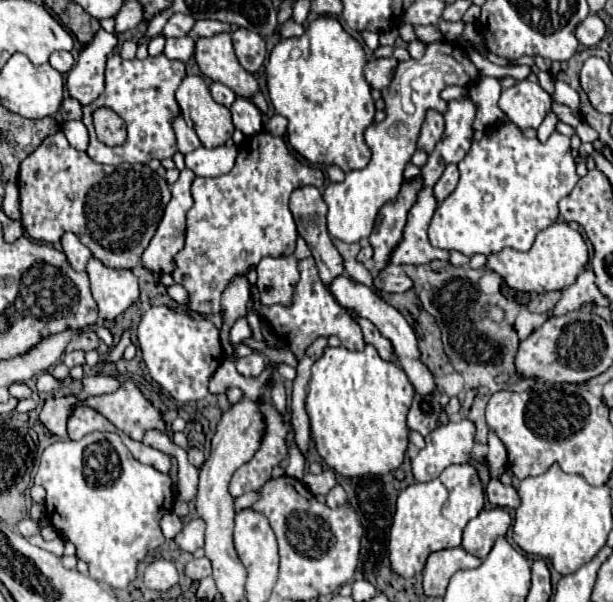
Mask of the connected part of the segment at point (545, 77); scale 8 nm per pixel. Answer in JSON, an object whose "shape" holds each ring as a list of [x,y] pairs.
{"shape":[[[536,65],[532,67],[534,69],[534,75],[538,77],[538,81],[540,81],[540,85],[550,93],[550,95],[554,95],[554,79],[552,79],[552,75],[550,73],[542,73]]]}

